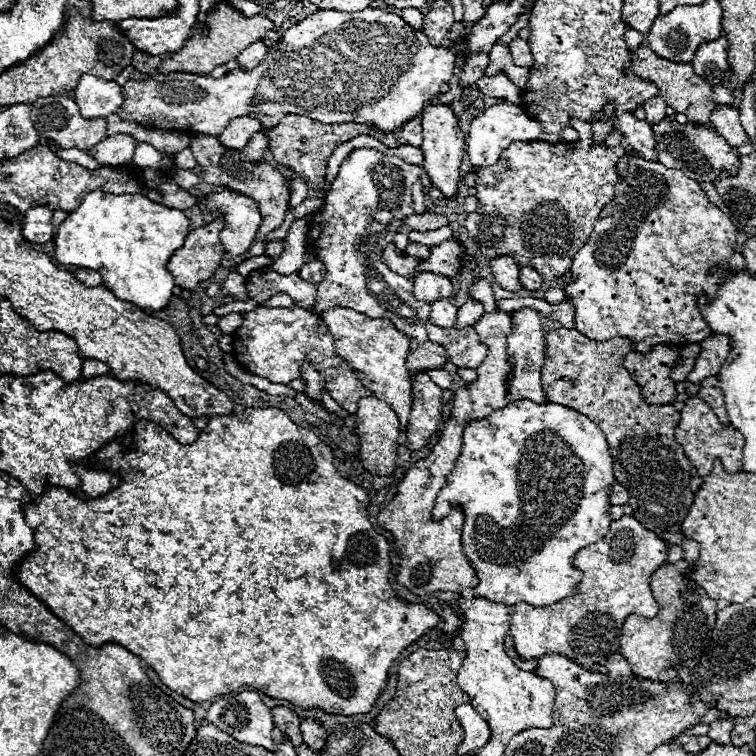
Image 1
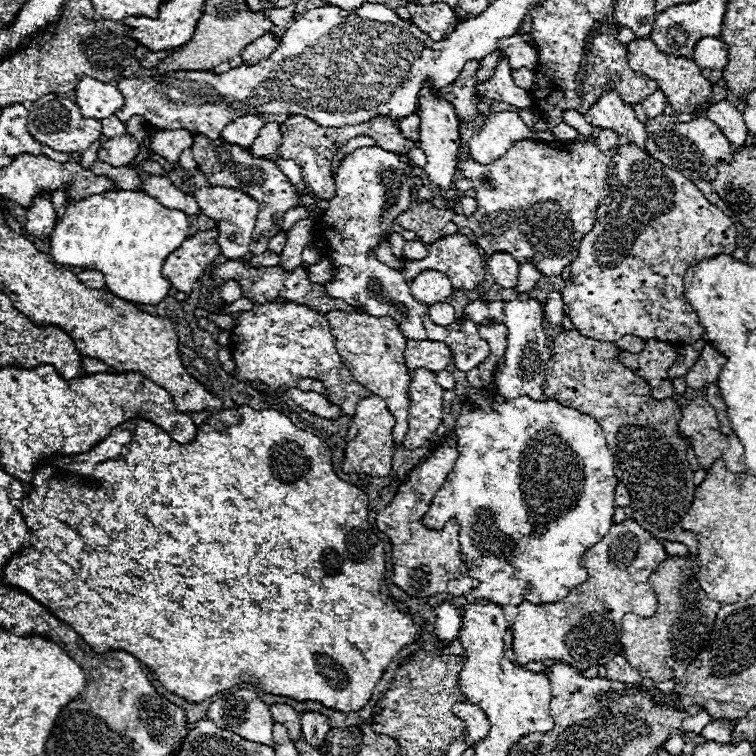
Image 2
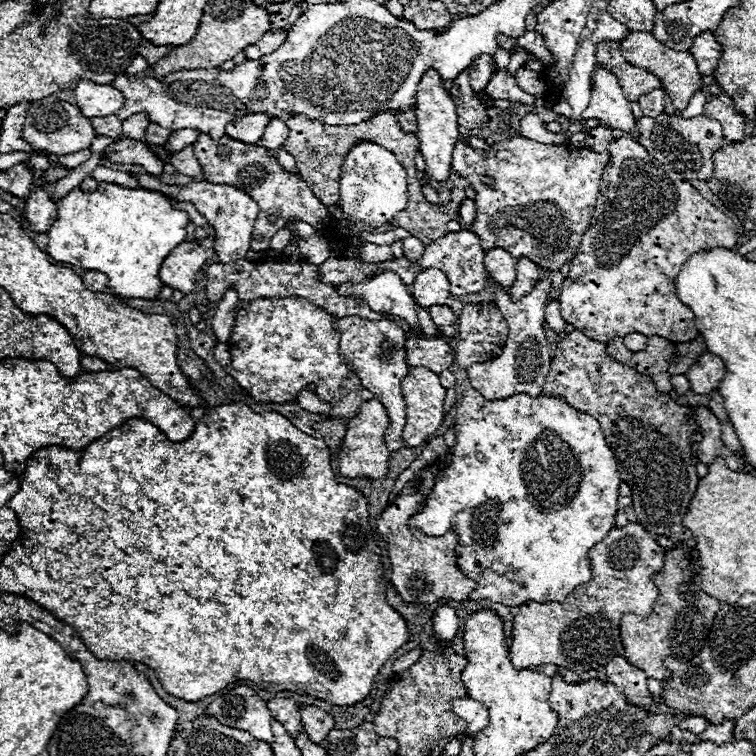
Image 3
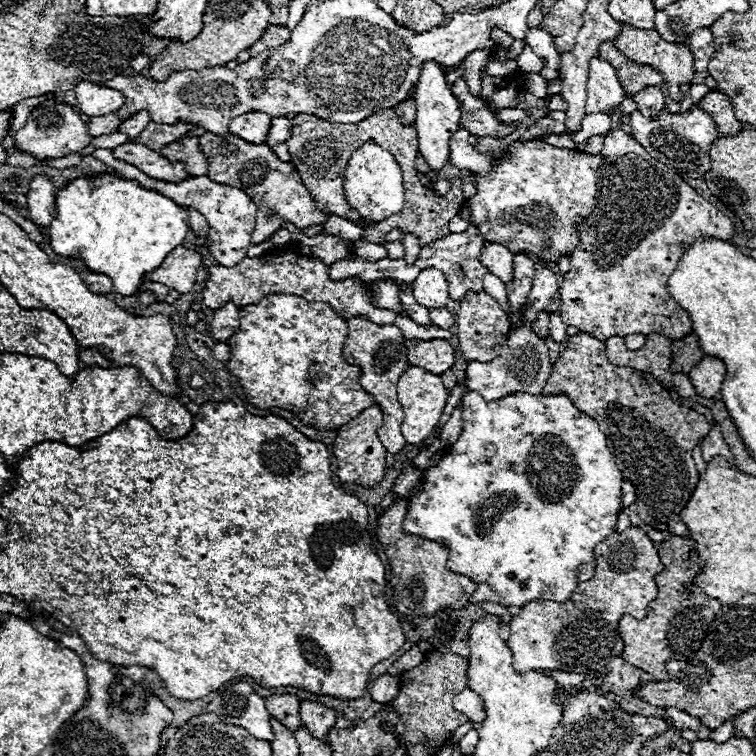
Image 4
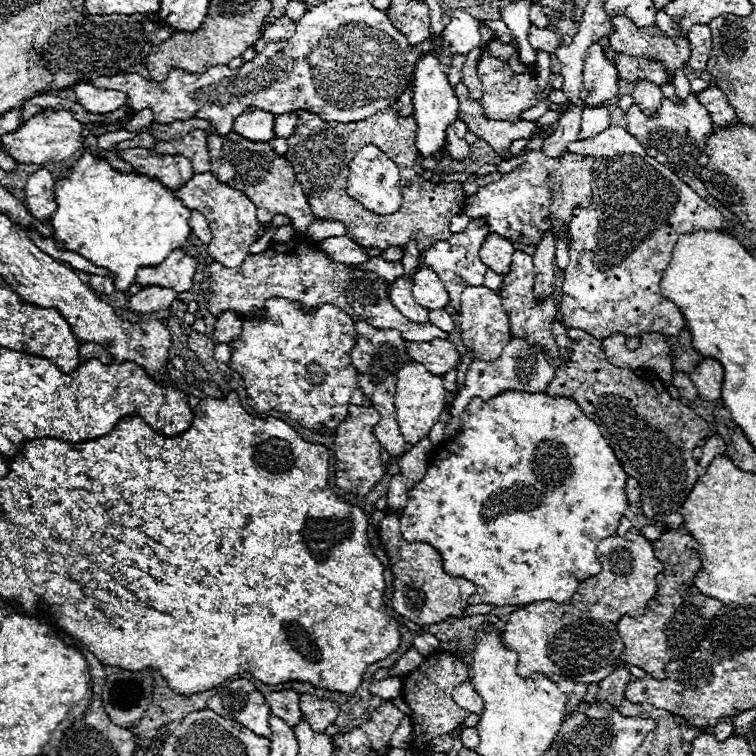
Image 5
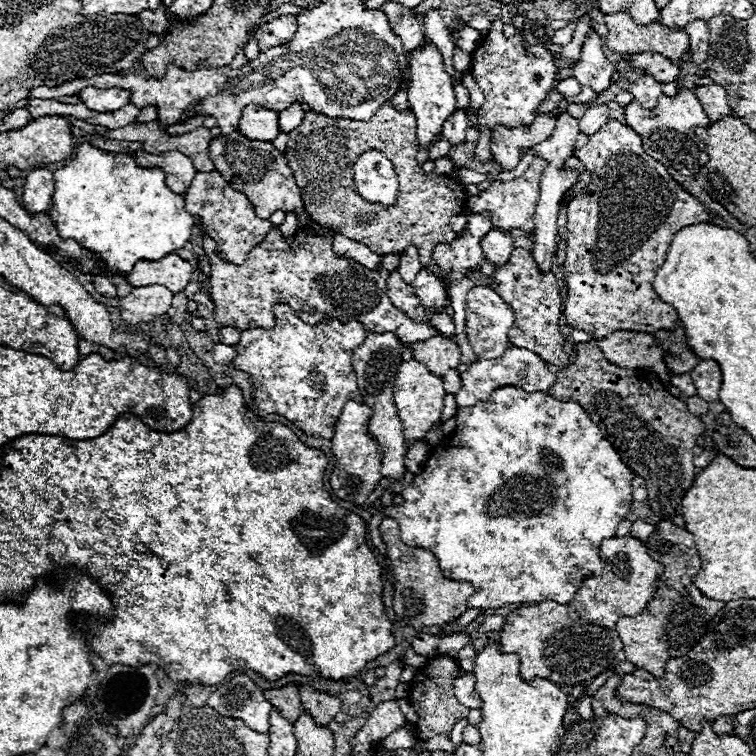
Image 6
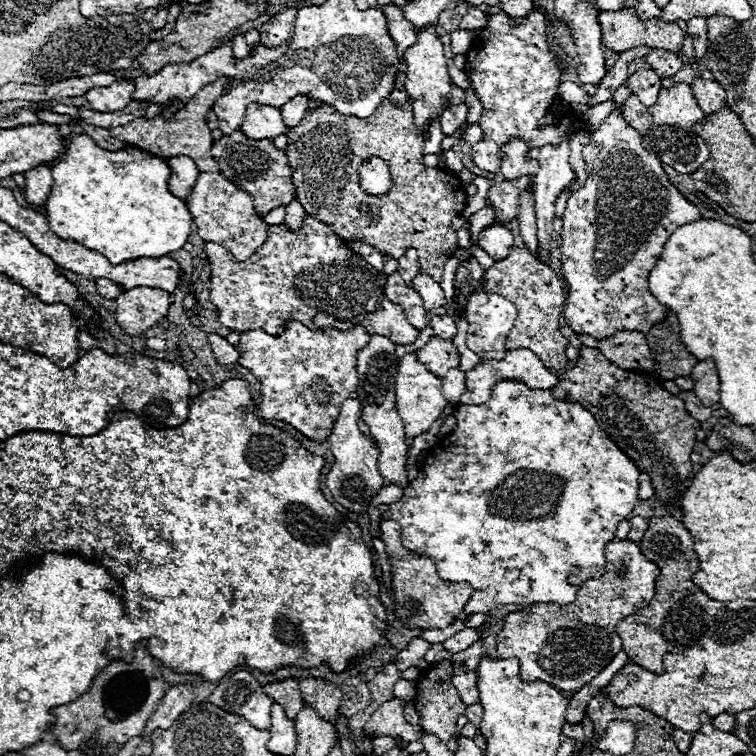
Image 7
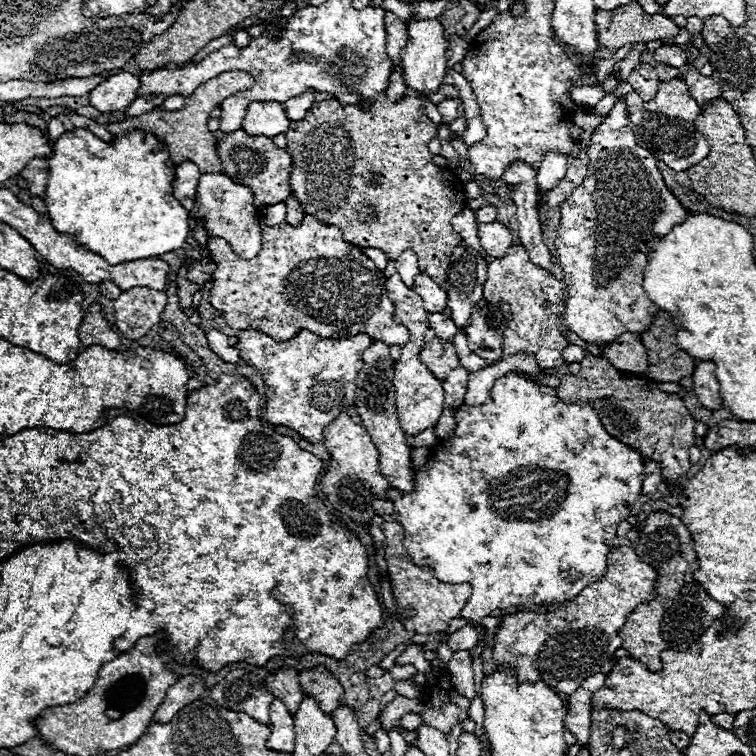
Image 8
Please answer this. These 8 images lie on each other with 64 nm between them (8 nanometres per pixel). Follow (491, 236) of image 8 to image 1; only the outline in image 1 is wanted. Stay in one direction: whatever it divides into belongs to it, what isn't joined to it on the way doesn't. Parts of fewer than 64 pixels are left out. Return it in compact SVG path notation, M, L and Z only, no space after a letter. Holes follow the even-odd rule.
M496 256L494 260L490 260L490 270L492 270L492 276L496 278L496 282L510 290L510 292L516 292L522 288L520 284L520 266L514 262L514 258L510 256Z

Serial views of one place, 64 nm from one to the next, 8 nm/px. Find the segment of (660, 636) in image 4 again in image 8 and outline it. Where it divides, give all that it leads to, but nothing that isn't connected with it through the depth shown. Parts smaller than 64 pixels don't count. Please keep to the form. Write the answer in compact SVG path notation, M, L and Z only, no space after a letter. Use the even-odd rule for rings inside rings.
M664 510L654 512L644 520L640 538L636 542L616 538L616 544L632 546L638 552L640 560L650 564L658 572L656 598L652 602L646 602L634 608L634 612L630 612L626 624L618 632L624 640L622 648L628 650L632 658L640 660L648 670L658 672L662 668L662 662L660 662L662 650L668 650L668 648L686 650L690 644L698 640L698 636L702 636L702 632L718 616L722 616L726 606L712 600L704 592L704 588L694 580L692 572L698 568L698 558L694 552L692 536L680 518L670 516Z

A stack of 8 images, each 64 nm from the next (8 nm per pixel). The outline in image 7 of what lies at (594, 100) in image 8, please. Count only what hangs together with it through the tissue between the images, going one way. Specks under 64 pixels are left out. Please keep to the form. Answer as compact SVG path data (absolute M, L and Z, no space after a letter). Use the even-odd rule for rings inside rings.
M562 82L560 88L562 88L560 94L562 94L562 98L564 98L566 102L590 104L590 100L592 100L592 96L588 96L588 94L582 90L582 86L578 86L578 84L574 84L574 82Z

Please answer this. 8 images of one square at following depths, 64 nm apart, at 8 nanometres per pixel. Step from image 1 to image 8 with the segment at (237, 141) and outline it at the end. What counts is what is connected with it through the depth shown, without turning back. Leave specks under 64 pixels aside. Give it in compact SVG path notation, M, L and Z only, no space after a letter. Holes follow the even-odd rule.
M270 100L270 102L254 102L248 106L244 122L242 122L242 130L248 132L250 136L276 136L276 134L284 134L290 126L290 120L284 112L284 106Z

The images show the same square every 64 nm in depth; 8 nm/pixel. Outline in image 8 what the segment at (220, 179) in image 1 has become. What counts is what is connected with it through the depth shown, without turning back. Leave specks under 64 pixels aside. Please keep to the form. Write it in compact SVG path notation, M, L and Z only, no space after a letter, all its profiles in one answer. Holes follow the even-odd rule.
M242 130L226 134L218 142L218 158L222 160L224 174L230 176L238 184L246 184L254 192L254 206L264 208L270 204L284 202L290 194L290 170L292 170L292 160L290 154L282 148L276 148L272 138L268 136L250 136Z

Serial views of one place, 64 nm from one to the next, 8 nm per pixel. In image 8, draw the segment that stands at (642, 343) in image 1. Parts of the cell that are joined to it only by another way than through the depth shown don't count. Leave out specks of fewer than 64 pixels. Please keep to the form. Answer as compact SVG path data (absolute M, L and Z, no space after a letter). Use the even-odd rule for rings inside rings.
M618 98L614 108L594 130L588 146L588 174L586 180L566 198L560 206L560 228L556 234L556 254L562 264L562 274L566 282L566 310L564 320L566 328L580 336L588 344L610 344L622 332L644 332L658 308L648 300L648 294L642 288L642 270L646 266L646 254L650 252L648 242L660 234L664 236L670 228L686 216L686 208L674 198L674 194L666 188L660 170L656 166L656 158L636 144L634 132L628 126L626 102Z

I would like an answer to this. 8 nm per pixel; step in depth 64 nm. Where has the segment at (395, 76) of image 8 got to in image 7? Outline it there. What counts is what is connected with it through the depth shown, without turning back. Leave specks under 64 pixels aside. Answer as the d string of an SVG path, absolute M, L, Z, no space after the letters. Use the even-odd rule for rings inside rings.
M400 72L400 76L396 76L394 88L392 88L388 100L390 100L392 104L396 104L396 106L402 106L402 104L408 100L408 92L406 92L406 86L404 86L404 74L402 74L402 72Z

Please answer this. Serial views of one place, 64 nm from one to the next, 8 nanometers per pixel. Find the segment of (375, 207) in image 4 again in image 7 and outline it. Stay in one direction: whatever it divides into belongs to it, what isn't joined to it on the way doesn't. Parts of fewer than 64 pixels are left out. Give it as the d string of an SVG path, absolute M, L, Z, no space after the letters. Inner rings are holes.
M370 158L358 170L360 170L360 184L368 194L382 194L390 188L390 172L384 160Z

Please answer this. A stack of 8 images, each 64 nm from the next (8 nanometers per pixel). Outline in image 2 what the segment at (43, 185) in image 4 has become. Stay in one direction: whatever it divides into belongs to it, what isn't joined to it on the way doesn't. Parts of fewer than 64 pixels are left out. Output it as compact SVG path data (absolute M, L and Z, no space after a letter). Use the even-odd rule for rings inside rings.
M34 196L32 206L26 210L26 232L36 238L48 238L56 224L56 210L46 196Z

